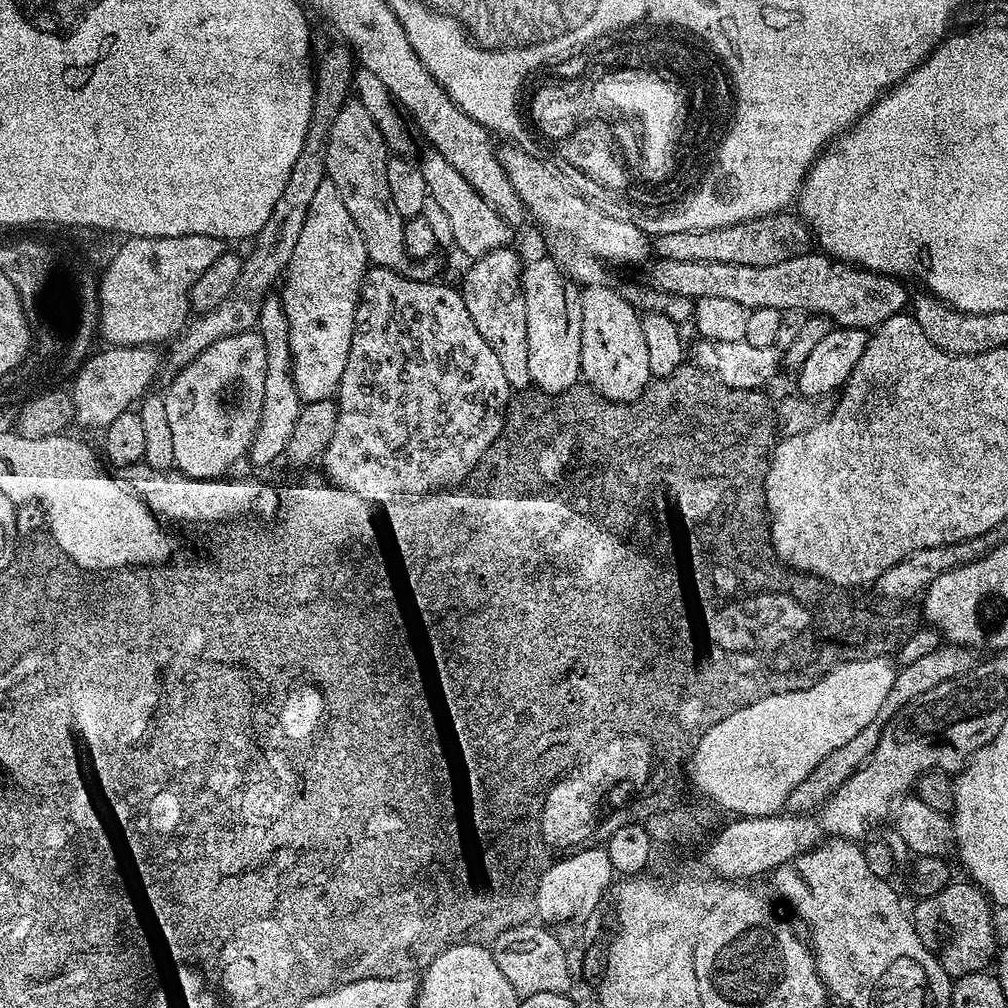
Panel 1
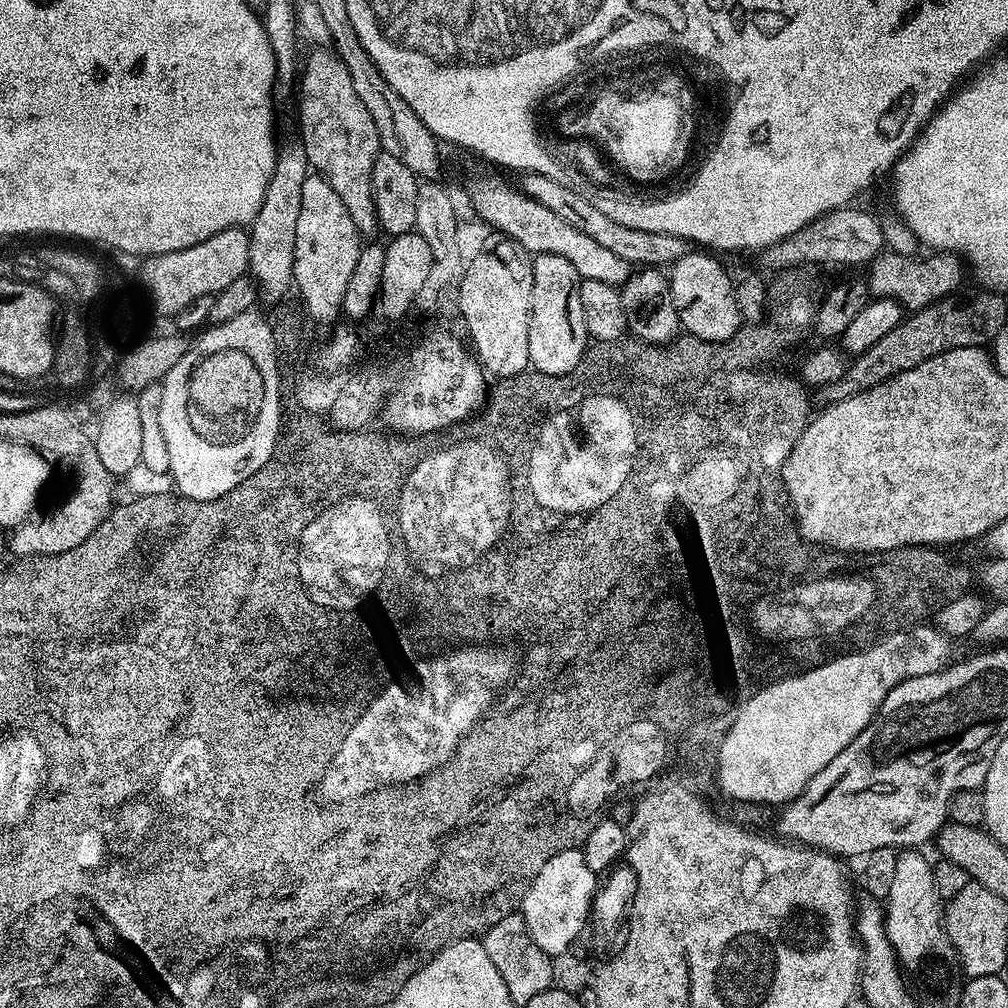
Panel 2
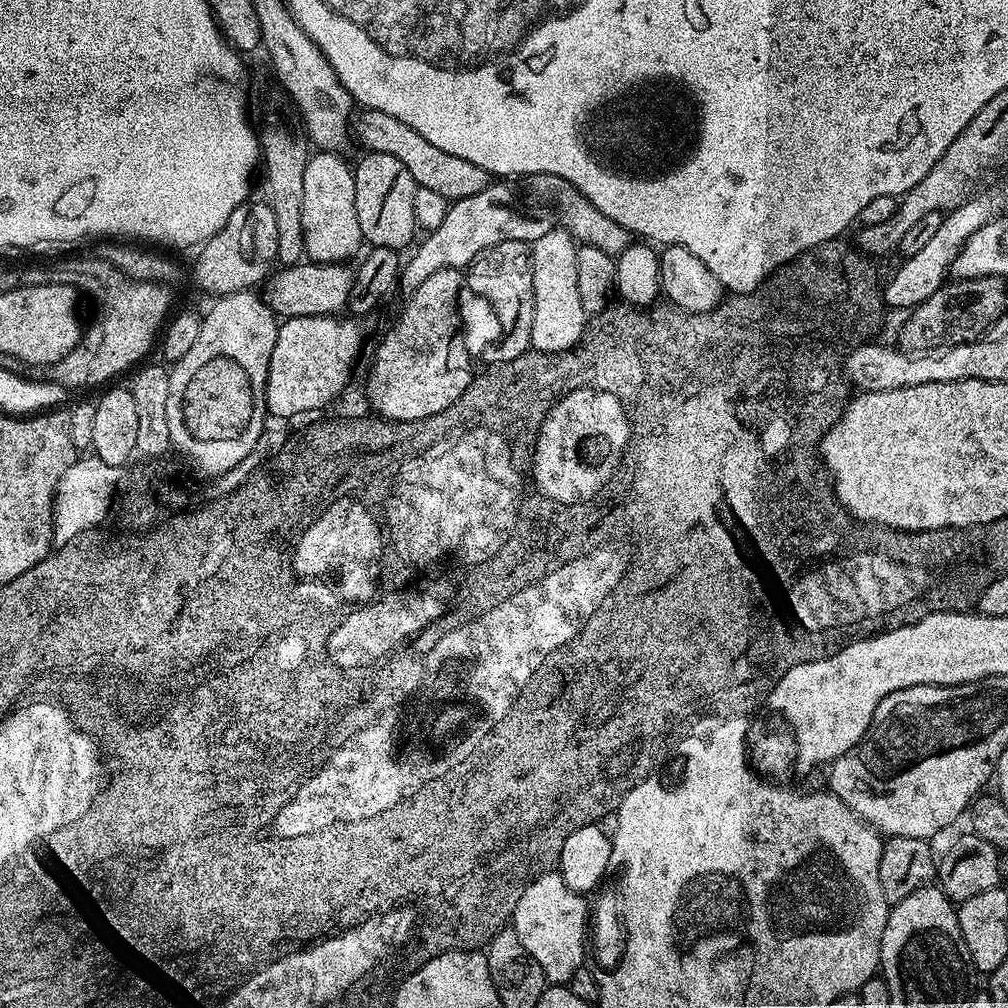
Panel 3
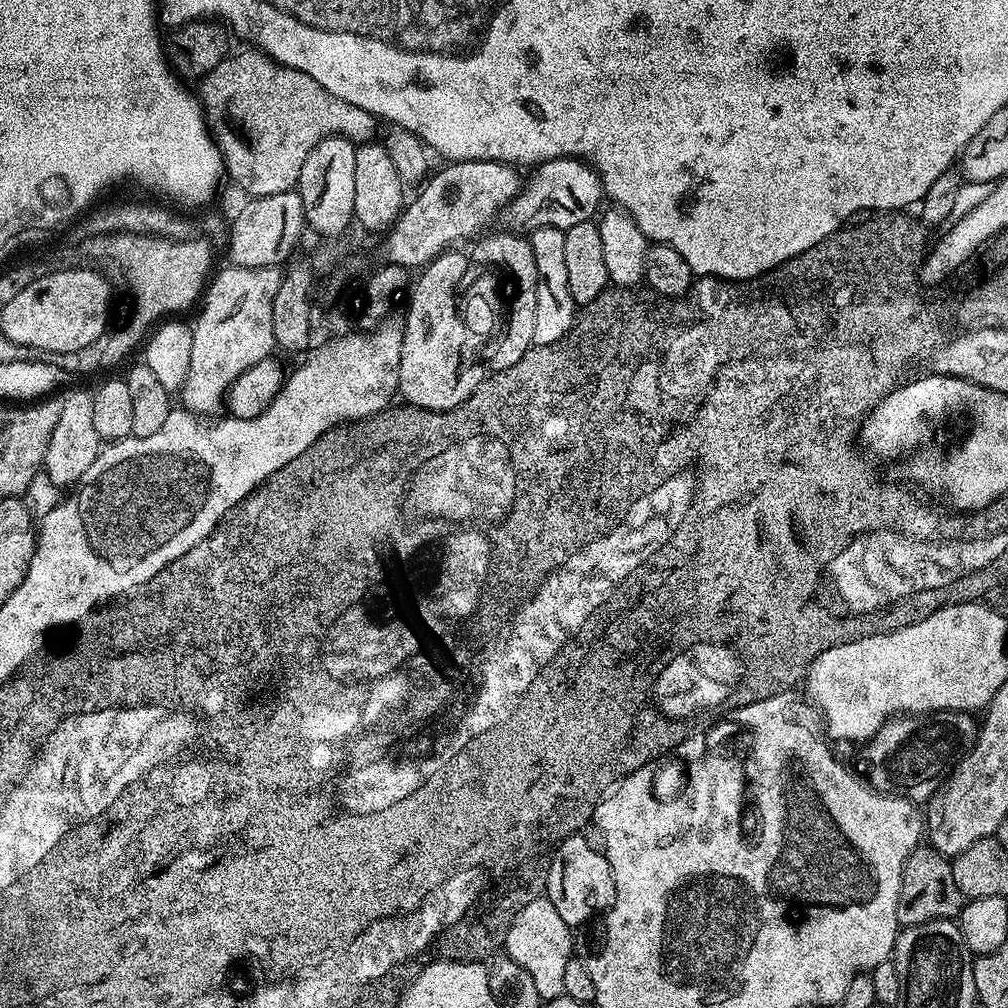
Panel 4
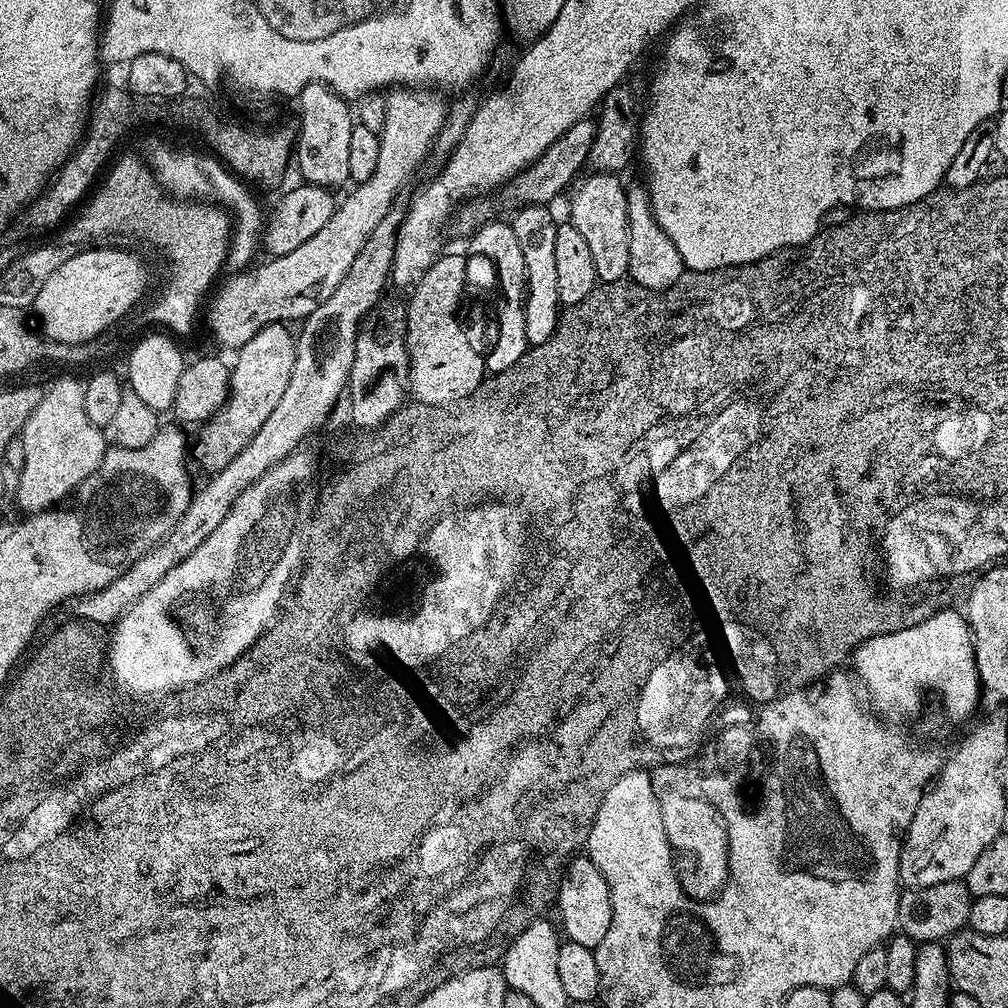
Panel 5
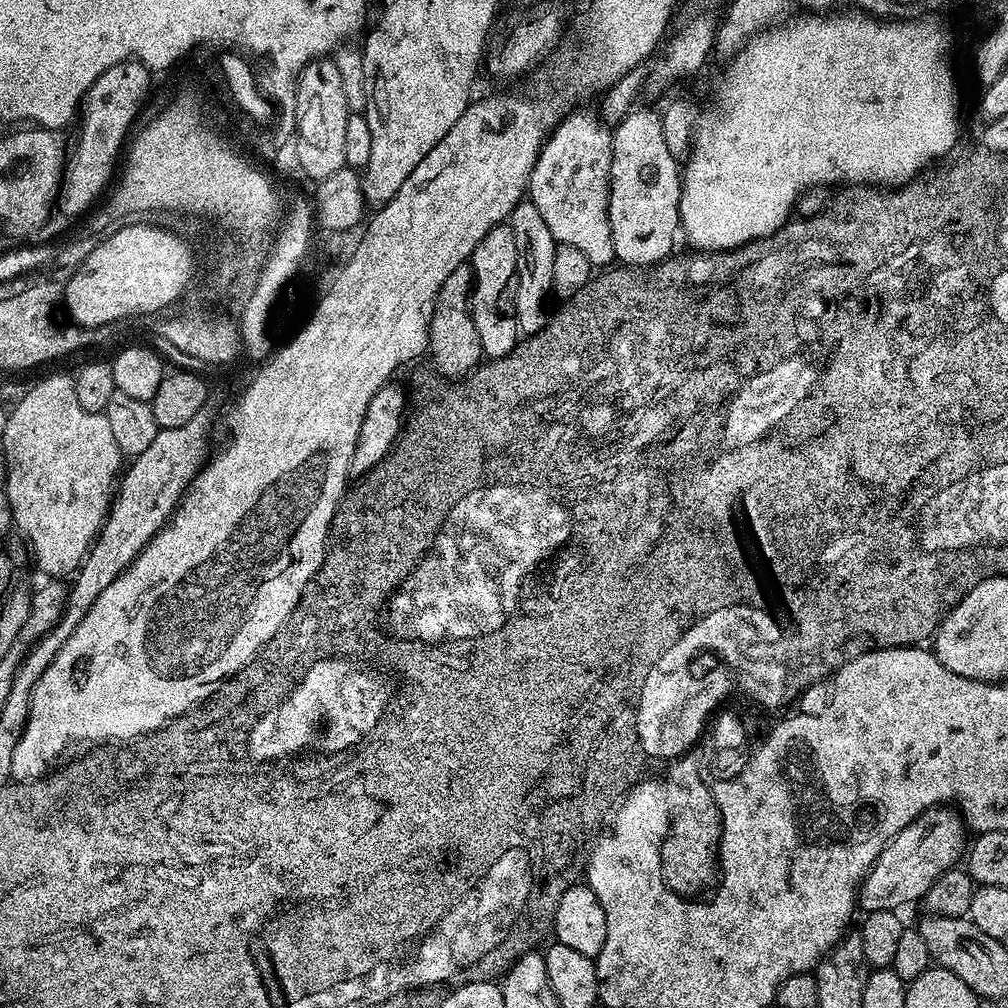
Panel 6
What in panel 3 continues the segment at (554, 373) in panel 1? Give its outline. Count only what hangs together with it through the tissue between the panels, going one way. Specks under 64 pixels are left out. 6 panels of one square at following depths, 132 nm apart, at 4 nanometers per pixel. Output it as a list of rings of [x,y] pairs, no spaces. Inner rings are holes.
[[[553,226],[542,238],[530,245],[532,253],[532,329],[531,347],[538,352],[570,352],[580,343],[584,335],[586,314],[582,310],[582,301],[578,299],[578,258],[576,257],[577,241],[564,228]]]

